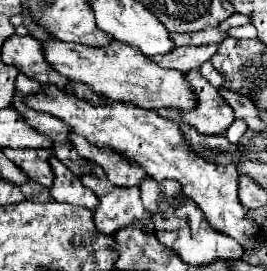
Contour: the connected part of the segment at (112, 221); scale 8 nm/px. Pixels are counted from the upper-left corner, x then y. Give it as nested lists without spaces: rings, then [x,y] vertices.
[[[92,163],[90,173],[80,177],[82,185],[92,189],[98,197],[98,207],[94,209],[94,225],[100,233],[112,235],[126,225],[142,221],[146,227],[154,227],[150,213],[142,207],[138,187],[116,187],[110,185],[102,169]]]

